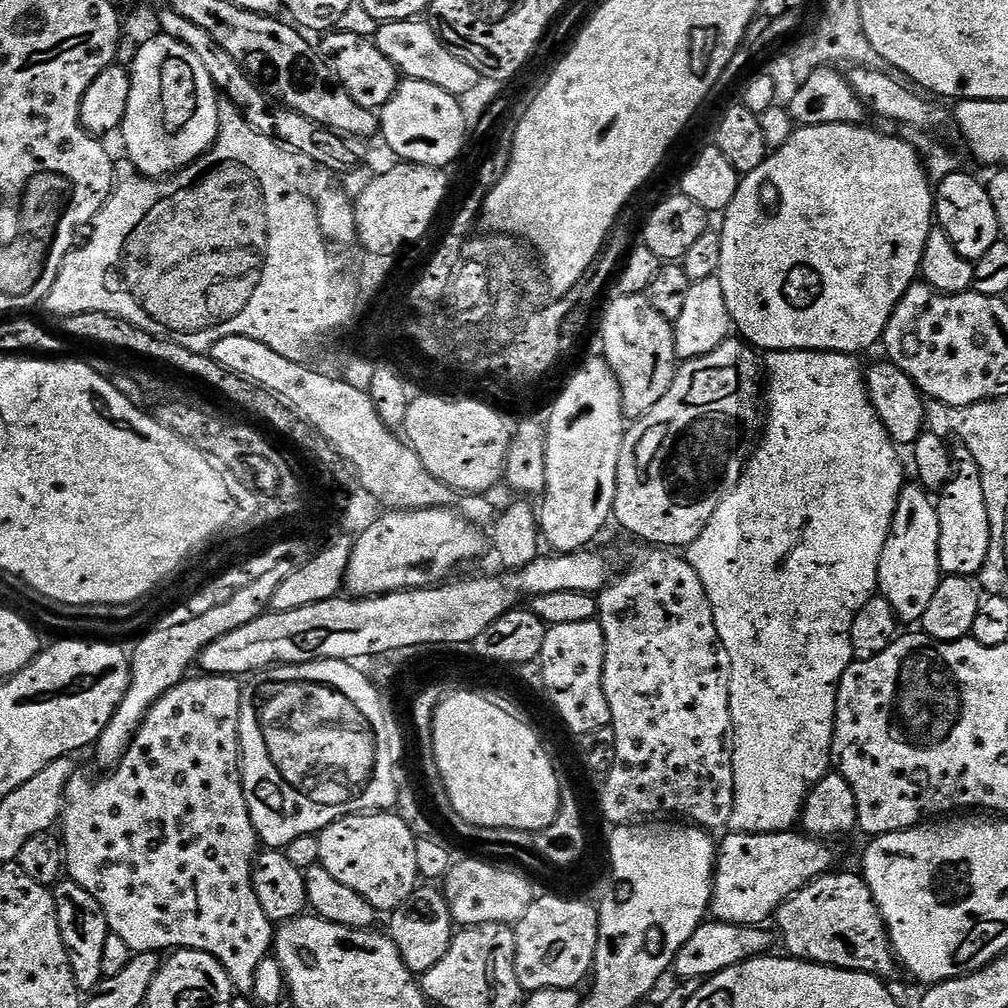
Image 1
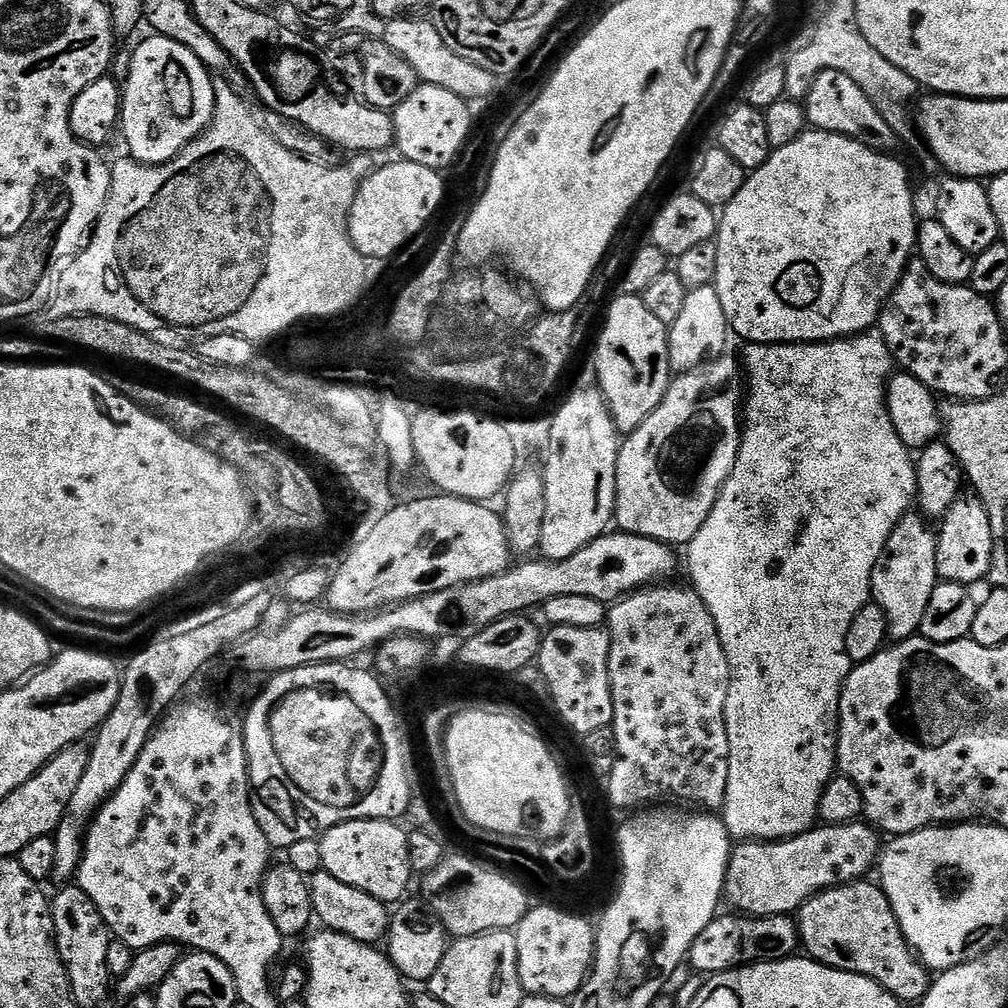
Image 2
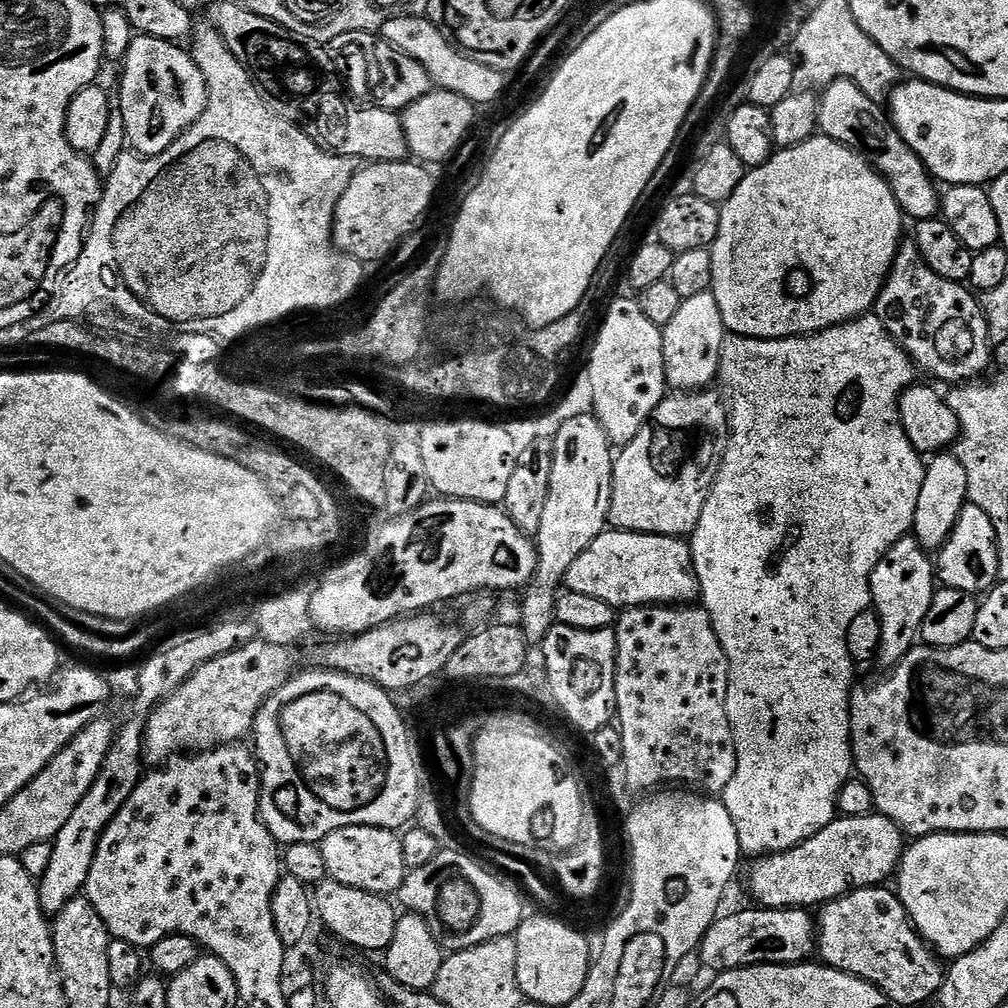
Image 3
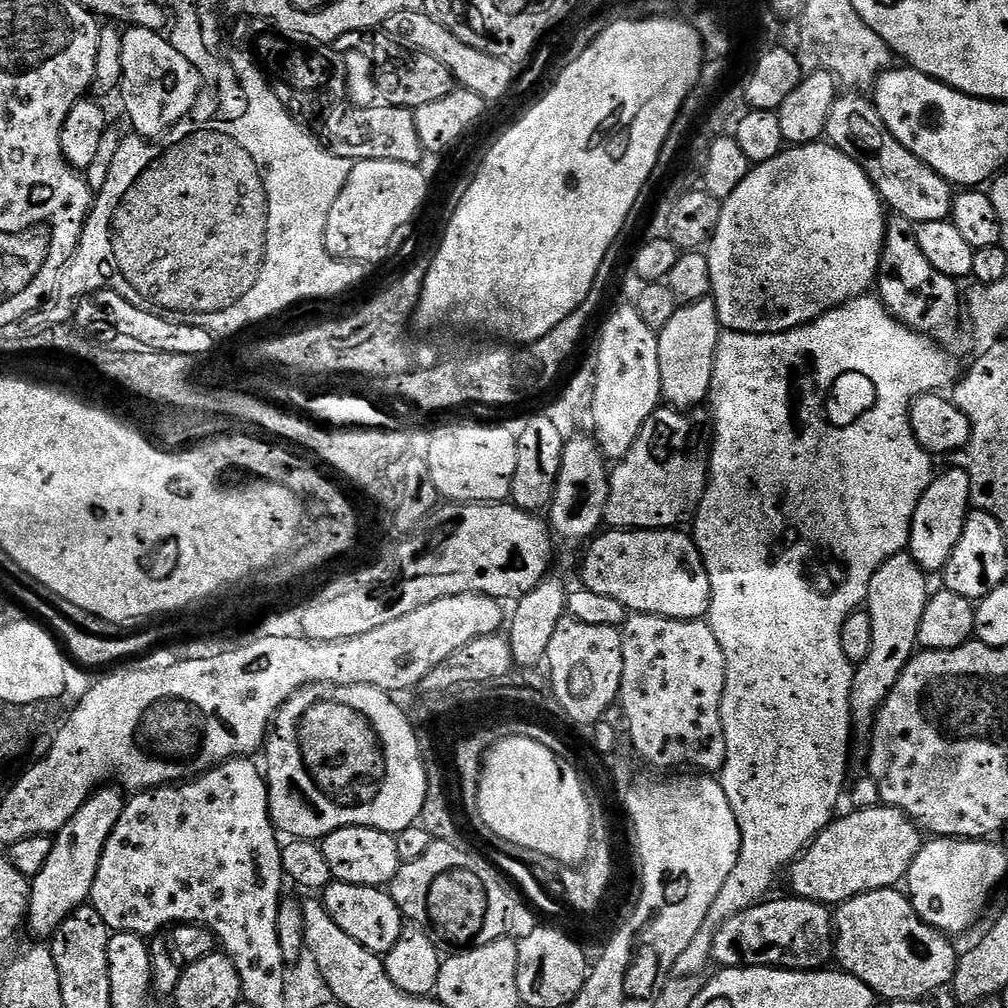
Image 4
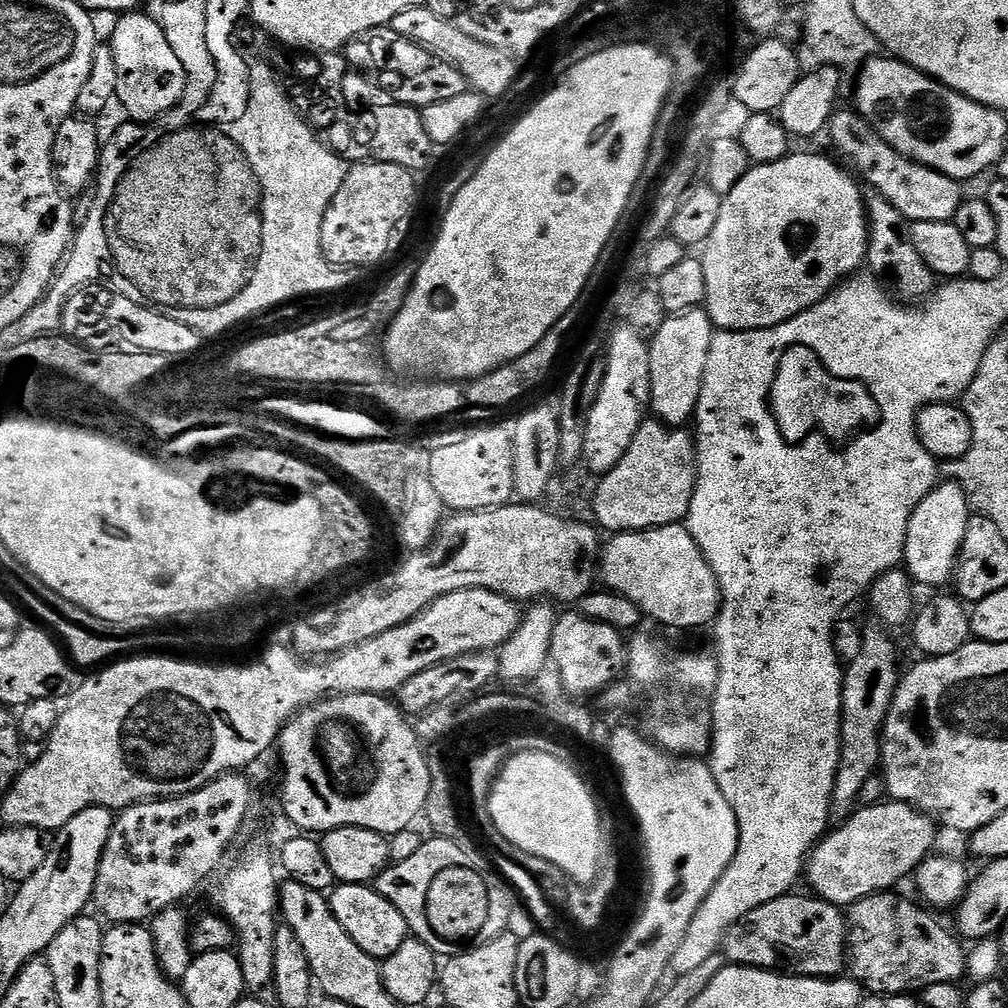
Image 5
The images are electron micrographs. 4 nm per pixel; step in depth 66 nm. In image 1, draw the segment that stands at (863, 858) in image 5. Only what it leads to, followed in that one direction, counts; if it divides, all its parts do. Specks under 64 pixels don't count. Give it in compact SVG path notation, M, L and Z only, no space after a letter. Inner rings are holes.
M796 830L728 834L718 844L716 874L712 877L711 915L723 924L767 925L791 896L801 892L810 881L829 875L837 867L836 852L832 847L831 843Z

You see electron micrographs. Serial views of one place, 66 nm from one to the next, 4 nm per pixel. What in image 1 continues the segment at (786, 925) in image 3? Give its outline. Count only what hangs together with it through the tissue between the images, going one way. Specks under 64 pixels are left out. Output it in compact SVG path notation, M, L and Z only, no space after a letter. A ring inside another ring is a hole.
M712 918L707 922L700 924L698 930L694 930L694 934L690 934L690 938L682 946L682 950L678 950L674 963L674 972L681 981L696 980L695 982L703 982L710 976L716 976L722 970L726 970L730 966L738 966L742 962L752 960L755 956L766 956L773 951L772 940L774 944L774 936L771 931L764 926L753 926L750 924L723 924L718 919Z

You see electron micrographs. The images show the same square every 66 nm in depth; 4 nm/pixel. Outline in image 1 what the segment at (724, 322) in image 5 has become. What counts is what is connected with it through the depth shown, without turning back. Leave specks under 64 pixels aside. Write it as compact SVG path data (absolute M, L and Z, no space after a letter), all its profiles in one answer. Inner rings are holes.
M823 124L800 126L792 133L786 146L775 149L758 170L741 179L734 202L722 213L724 225L718 228L722 238L722 262L718 273L722 282L722 295L726 297L726 310L732 319L733 329L757 350L770 352L841 352L859 357L860 352L872 348L884 339L884 331L906 290L917 283L920 276L922 254L926 238L934 227L934 188L924 172L923 162L914 146L900 140L896 134L883 136L869 126L859 124Z

